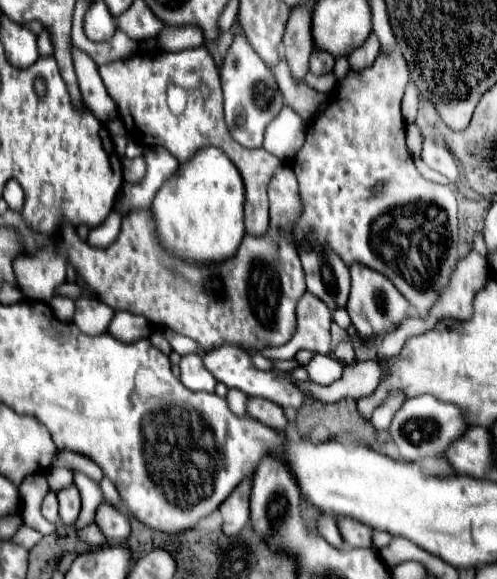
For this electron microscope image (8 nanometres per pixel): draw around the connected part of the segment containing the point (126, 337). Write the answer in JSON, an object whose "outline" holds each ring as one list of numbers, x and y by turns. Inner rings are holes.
{"outline":[[117,311,117,315,113,317,113,323,109,325,109,331,121,341,135,341,139,337,149,335,151,325,143,315,135,315,129,311]]}

